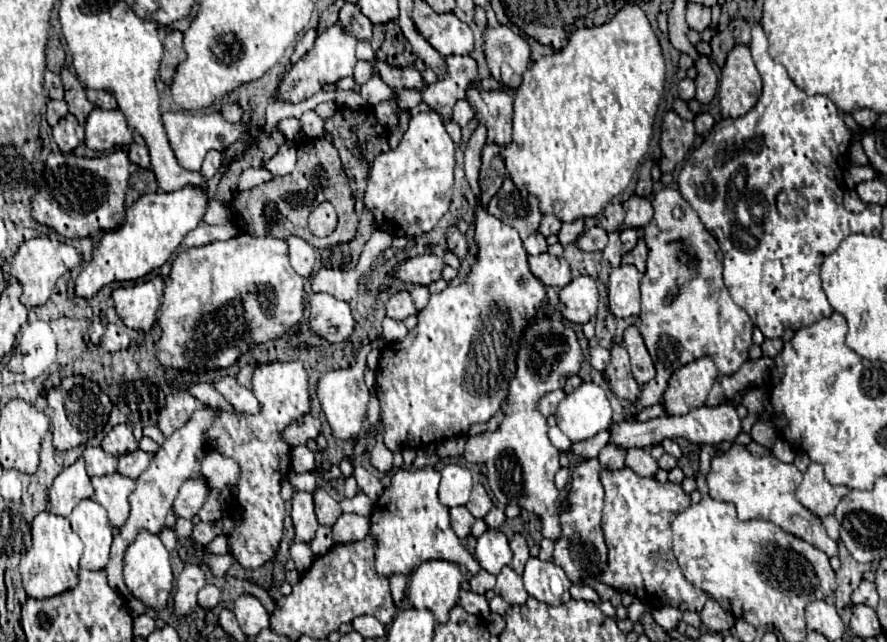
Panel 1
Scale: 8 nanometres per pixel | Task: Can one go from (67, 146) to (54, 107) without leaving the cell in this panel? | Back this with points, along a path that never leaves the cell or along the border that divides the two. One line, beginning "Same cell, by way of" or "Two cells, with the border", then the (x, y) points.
Two cells, with the border (51, 127), (56, 126), (56, 124), (64, 116), (66, 116), (66, 114), (69, 113)

